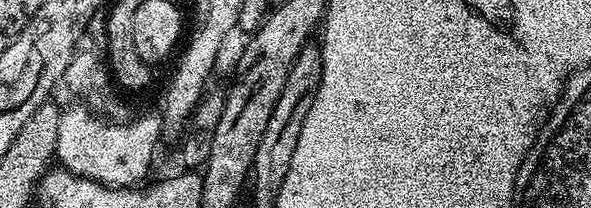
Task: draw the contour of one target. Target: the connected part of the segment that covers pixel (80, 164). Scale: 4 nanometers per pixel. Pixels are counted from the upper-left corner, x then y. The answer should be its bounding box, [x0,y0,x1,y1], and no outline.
[55,104,162,188]

